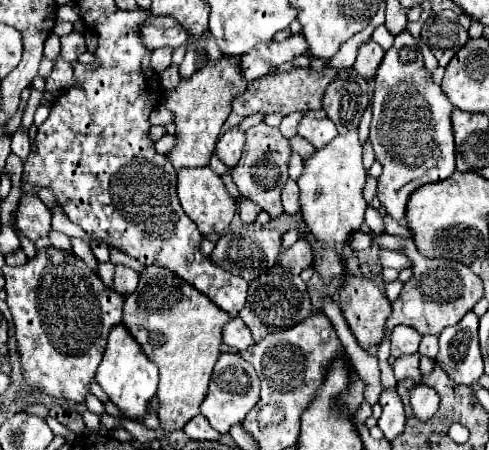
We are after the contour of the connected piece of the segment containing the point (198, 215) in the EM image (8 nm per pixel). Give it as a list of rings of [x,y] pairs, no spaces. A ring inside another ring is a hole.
[[[183,168],[179,170],[179,184],[177,184],[177,196],[179,196],[179,204],[185,210],[185,214],[197,224],[199,232],[203,236],[207,234],[221,234],[227,230],[227,226],[231,224],[235,212],[237,212],[237,204],[235,198],[229,196],[225,184],[221,182],[221,178],[209,168]]]

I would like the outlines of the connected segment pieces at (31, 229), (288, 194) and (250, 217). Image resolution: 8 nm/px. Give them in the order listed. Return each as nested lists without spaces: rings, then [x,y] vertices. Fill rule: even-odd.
[[[25,194],[19,202],[17,226],[19,226],[19,232],[23,232],[35,244],[39,238],[49,236],[51,212],[37,196]]]
[[[291,178],[285,182],[283,190],[281,190],[281,202],[287,214],[297,214],[299,212],[299,192],[297,192],[297,182],[293,182]]]
[[[241,198],[241,200],[239,200],[239,216],[241,216],[241,220],[243,220],[245,224],[255,222],[255,218],[257,218],[259,212],[261,212],[261,208],[255,206],[251,200],[247,200],[247,198]]]

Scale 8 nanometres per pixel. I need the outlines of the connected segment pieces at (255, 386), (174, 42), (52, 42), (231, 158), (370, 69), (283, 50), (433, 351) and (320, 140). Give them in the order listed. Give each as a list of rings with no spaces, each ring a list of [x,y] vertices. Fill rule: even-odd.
[[[223,352],[213,368],[209,392],[201,402],[201,414],[209,420],[209,424],[217,432],[227,434],[233,424],[243,422],[247,412],[255,406],[257,398],[259,398],[259,378],[255,374],[255,368],[251,368],[251,364],[247,364],[239,354]]]
[[[161,16],[161,18],[147,18],[143,22],[143,44],[147,48],[157,50],[157,48],[179,48],[187,42],[187,32],[177,24],[171,16]]]
[[[49,34],[49,38],[45,40],[45,56],[55,60],[59,56],[59,36],[57,34]]]
[[[231,128],[225,134],[221,134],[215,154],[227,168],[235,168],[243,152],[243,144],[245,144],[245,134],[239,128]]]
[[[369,40],[369,42],[365,42],[359,48],[359,54],[357,54],[357,60],[355,60],[353,68],[355,68],[355,72],[359,76],[363,76],[365,80],[369,80],[369,78],[375,76],[381,60],[383,60],[383,48],[377,42]]]
[[[293,34],[283,42],[259,44],[259,48],[247,52],[247,56],[241,56],[241,74],[249,82],[257,80],[265,76],[271,68],[283,62],[291,62],[303,52],[307,52],[307,42],[303,34]]]
[[[423,336],[421,340],[421,346],[419,346],[419,354],[421,356],[429,356],[429,358],[435,358],[439,352],[439,346],[437,346],[437,336]]]
[[[315,110],[315,112],[305,112],[297,134],[303,136],[305,140],[309,140],[315,148],[323,148],[325,144],[329,144],[339,132],[335,128],[335,124],[331,124],[331,120],[327,120],[327,114],[323,110]]]

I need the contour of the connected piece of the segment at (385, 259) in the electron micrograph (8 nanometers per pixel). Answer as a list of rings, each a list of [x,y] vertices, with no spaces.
[[[381,250],[381,264],[395,270],[405,270],[405,268],[413,270],[413,262],[405,254],[391,252],[391,250]]]

